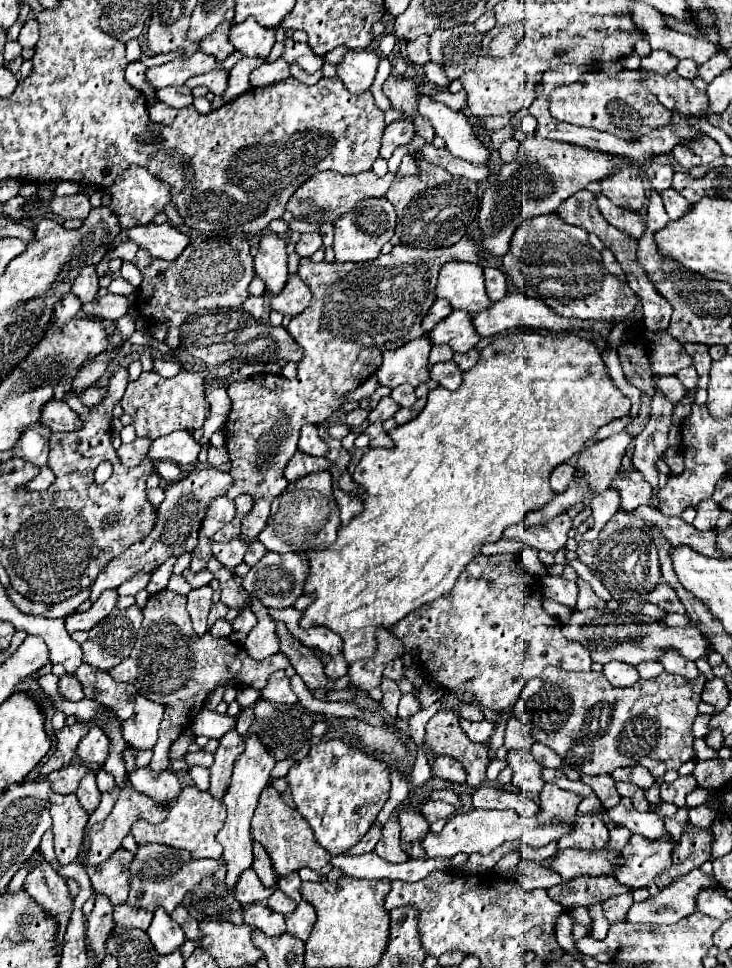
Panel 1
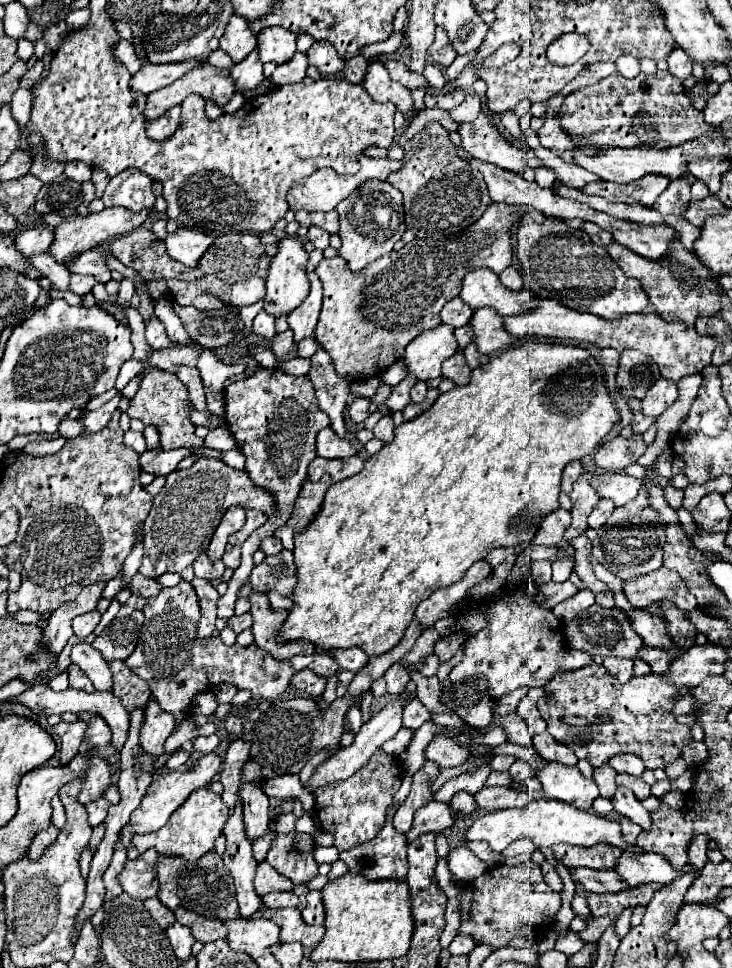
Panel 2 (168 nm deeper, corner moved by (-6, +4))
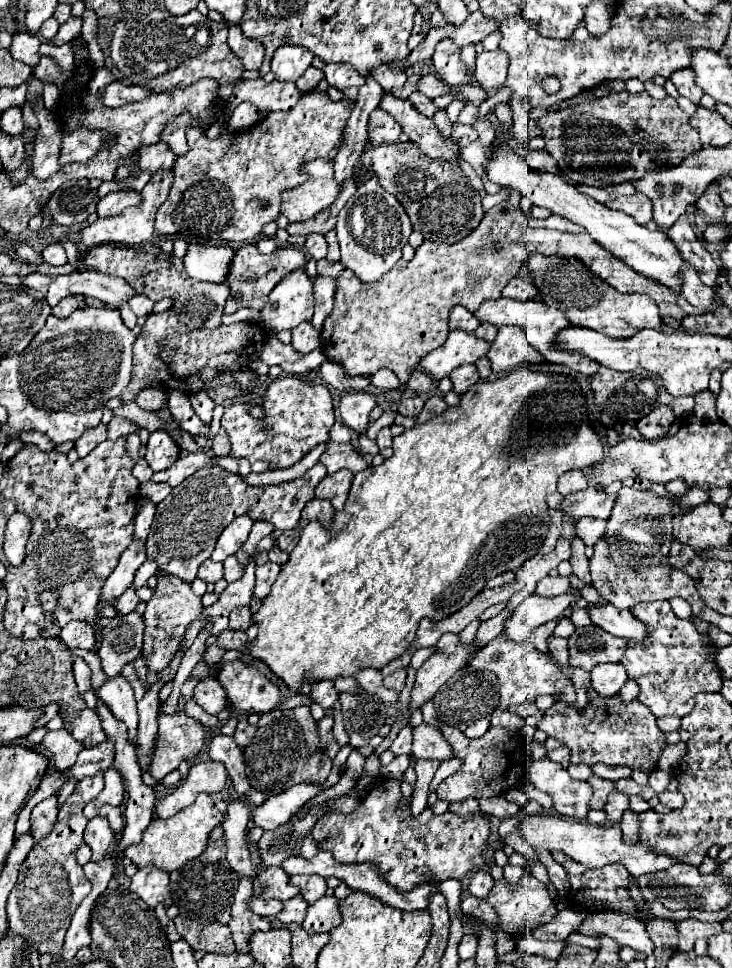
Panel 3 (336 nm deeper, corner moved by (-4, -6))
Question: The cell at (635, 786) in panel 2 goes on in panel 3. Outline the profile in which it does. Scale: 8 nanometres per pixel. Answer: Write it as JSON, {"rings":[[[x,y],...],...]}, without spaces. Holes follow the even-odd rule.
{"rings":[[[632,778],[618,780],[618,782],[616,782],[616,788],[618,788],[620,792],[628,794],[628,796],[632,796],[632,794],[640,794],[640,792],[642,792],[642,786],[640,786],[640,784],[636,784]]]}

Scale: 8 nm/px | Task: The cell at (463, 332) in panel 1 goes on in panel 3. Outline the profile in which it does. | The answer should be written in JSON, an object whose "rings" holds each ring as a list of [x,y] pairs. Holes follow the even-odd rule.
{"rings":[[[502,326],[498,330],[498,336],[492,344],[492,350],[488,352],[488,358],[492,362],[492,370],[496,374],[510,372],[522,364],[540,364],[544,358],[528,346],[528,340],[524,338],[524,330]]]}

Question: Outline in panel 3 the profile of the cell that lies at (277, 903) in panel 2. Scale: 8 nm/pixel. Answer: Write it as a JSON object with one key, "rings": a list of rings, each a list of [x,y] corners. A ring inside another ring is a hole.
{"rings":[[[252,898],[248,902],[248,908],[262,916],[262,918],[274,918],[280,910],[282,910],[282,902],[280,900],[262,900],[262,898]]]}

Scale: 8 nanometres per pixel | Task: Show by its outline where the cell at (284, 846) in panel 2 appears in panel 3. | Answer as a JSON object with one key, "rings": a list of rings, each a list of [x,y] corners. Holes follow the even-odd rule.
{"rings":[[[290,876],[290,882],[300,888],[300,894],[306,898],[308,904],[314,904],[326,894],[326,878],[322,876]]]}

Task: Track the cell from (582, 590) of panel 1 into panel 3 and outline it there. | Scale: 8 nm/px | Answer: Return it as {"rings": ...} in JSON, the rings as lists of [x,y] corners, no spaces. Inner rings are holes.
{"rings":[[[574,536],[574,538],[572,538],[572,556],[570,556],[572,574],[574,574],[574,576],[578,576],[582,582],[592,584],[592,582],[590,582],[590,578],[588,578],[588,574],[590,574],[590,566],[588,566],[588,558],[586,558],[584,550],[586,550],[584,542],[580,542],[580,538],[578,538],[578,536]]]}

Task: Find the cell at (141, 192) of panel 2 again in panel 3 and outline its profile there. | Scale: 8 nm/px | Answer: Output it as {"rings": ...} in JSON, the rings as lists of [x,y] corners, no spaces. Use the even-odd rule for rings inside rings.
{"rings":[[[116,192],[116,194],[104,196],[98,202],[96,214],[98,214],[98,218],[110,218],[110,216],[118,216],[124,208],[136,206],[136,204],[140,204],[138,192]]]}

